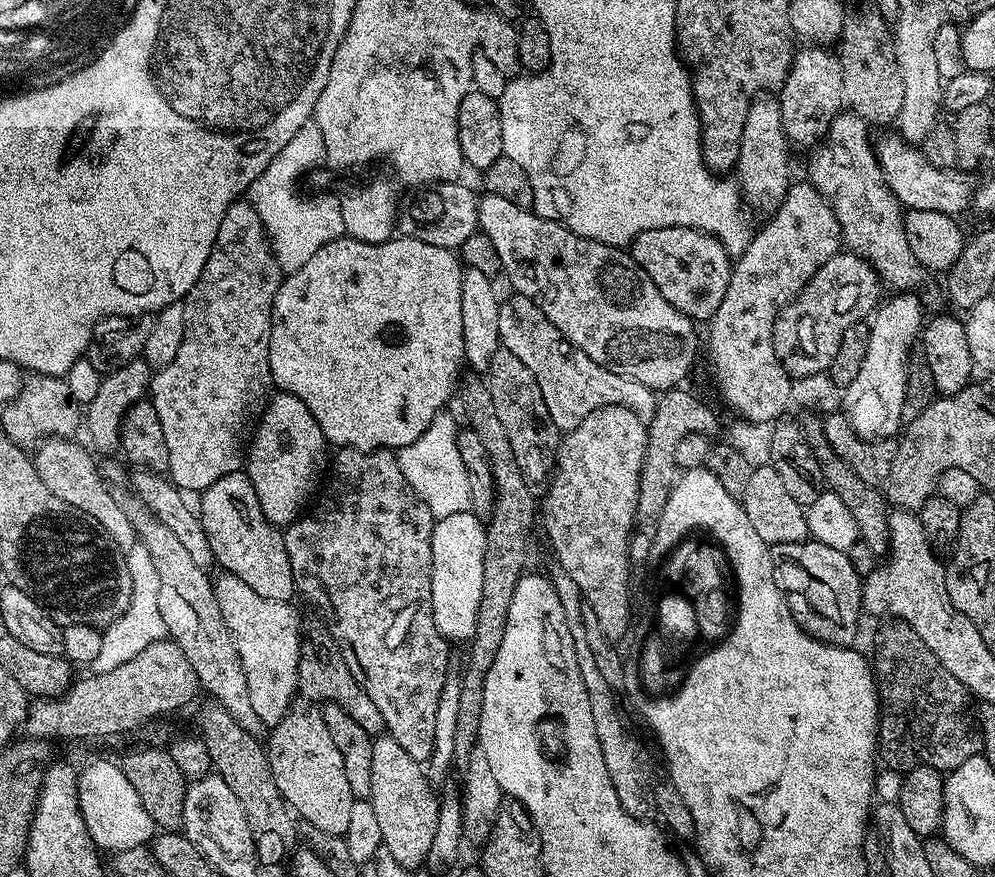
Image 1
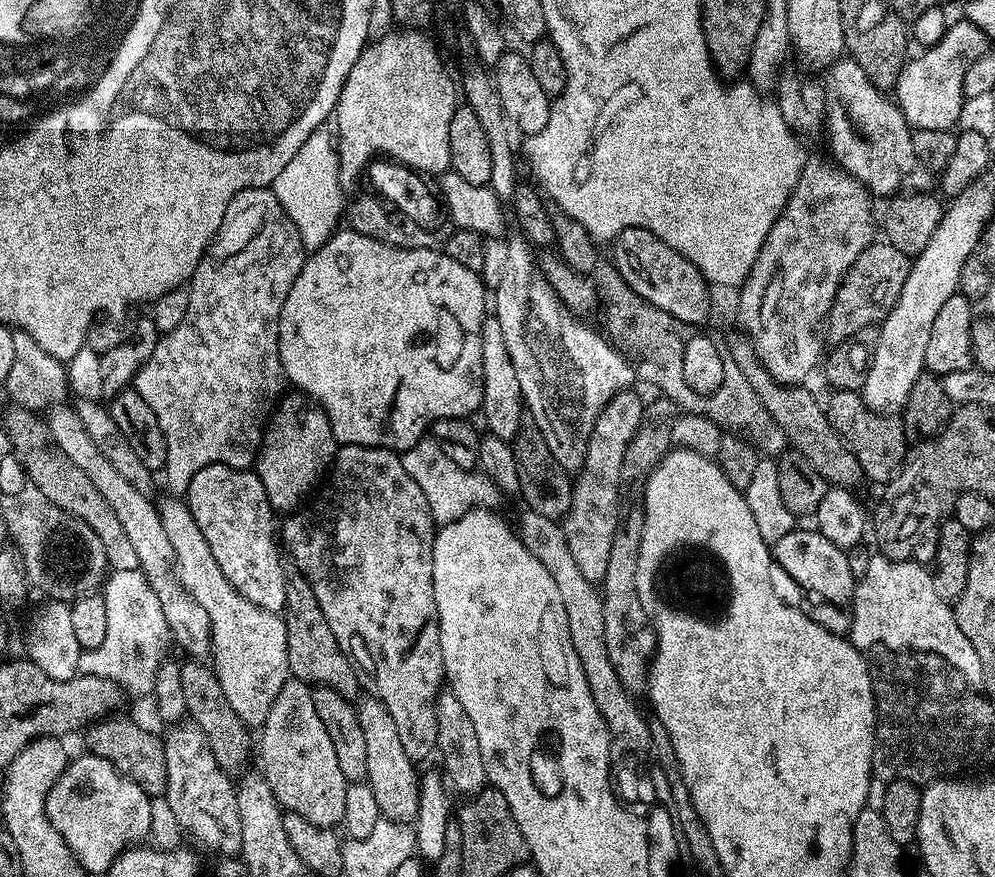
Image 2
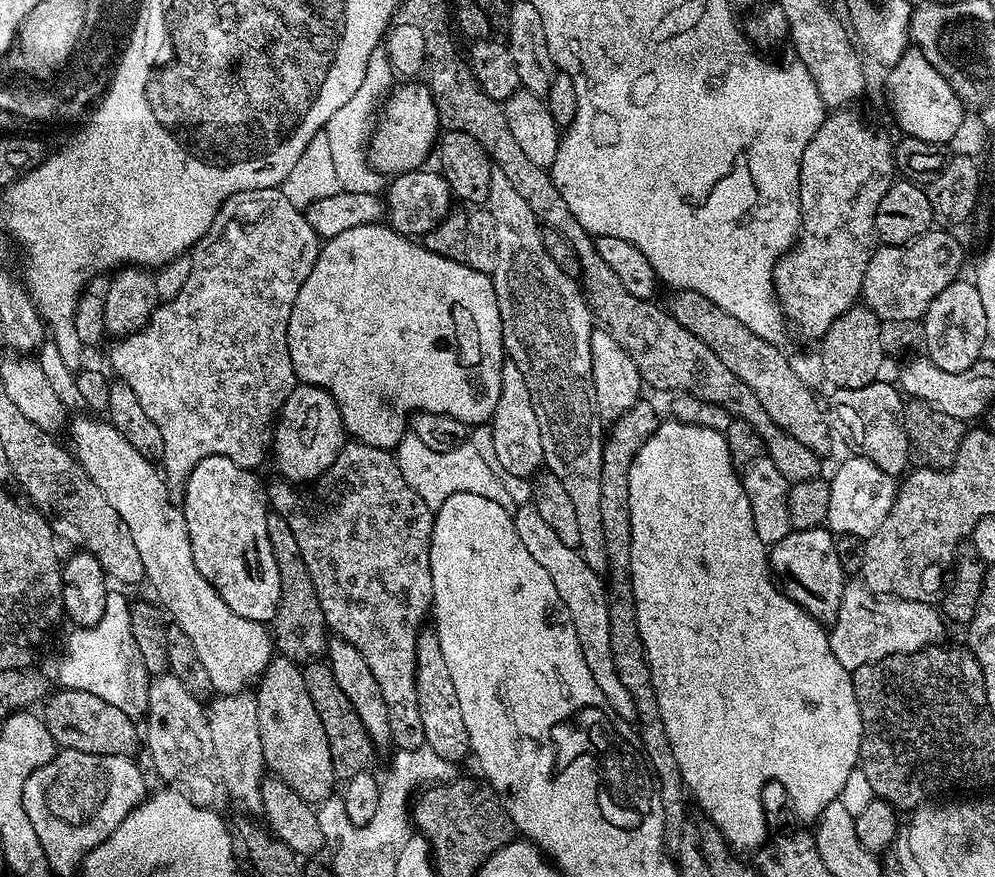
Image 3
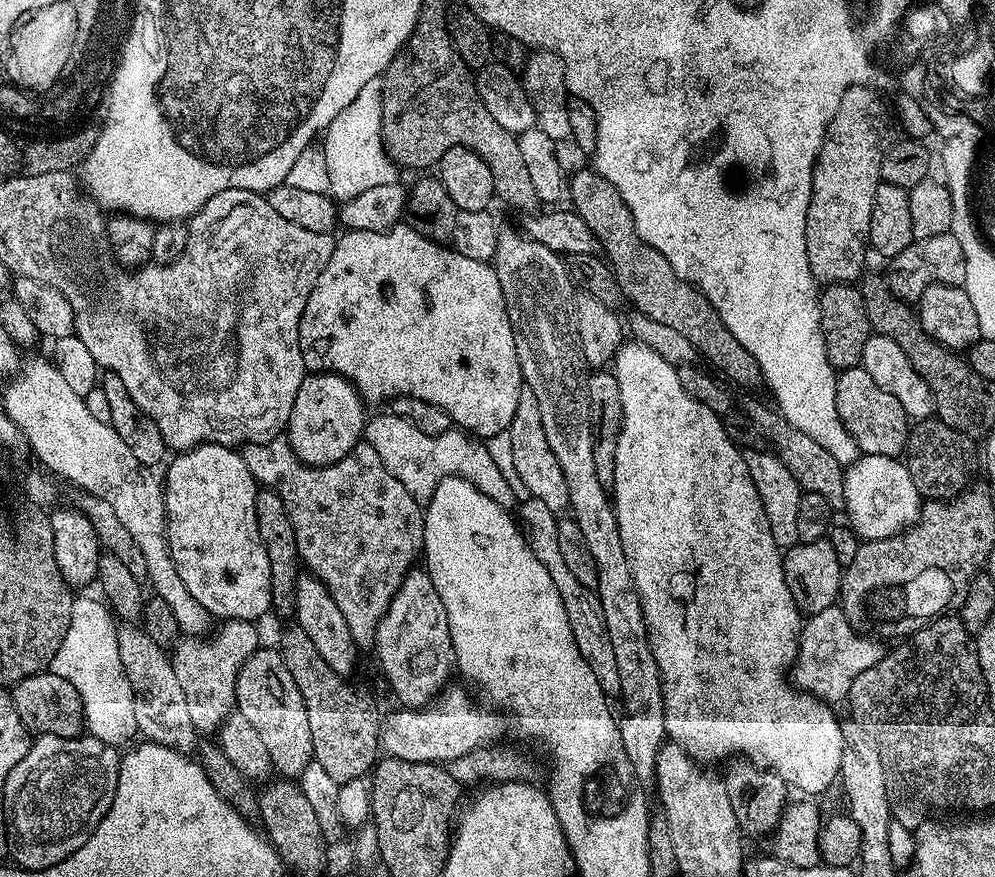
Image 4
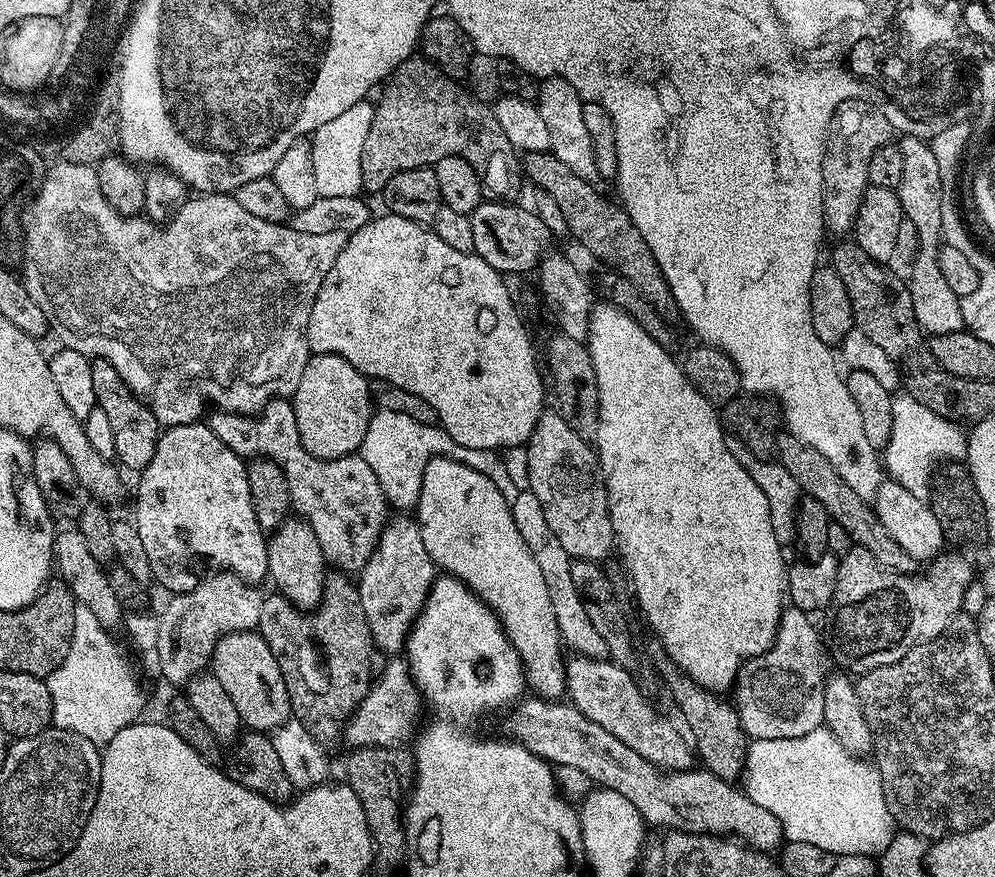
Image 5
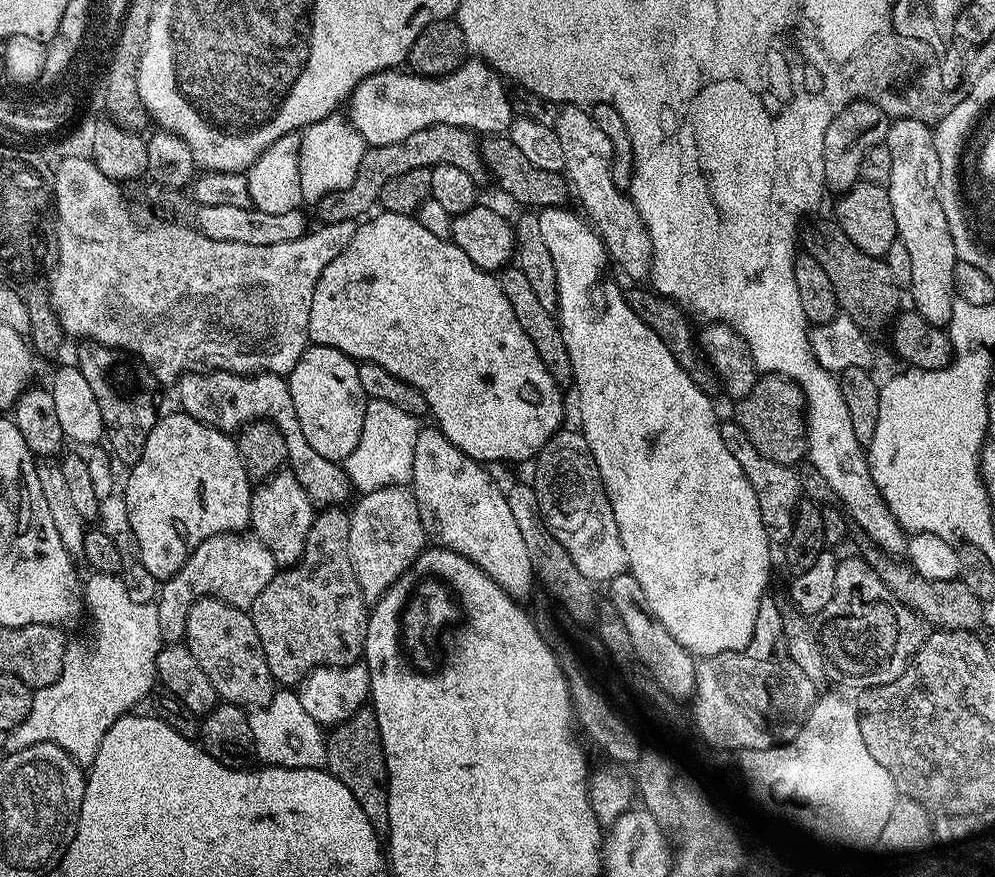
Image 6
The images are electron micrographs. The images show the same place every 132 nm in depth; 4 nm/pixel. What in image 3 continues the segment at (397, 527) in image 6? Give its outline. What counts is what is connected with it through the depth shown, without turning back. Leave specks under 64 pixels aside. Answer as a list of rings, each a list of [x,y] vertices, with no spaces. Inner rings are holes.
[[[434,630],[421,631],[416,640],[416,689],[418,690],[418,714],[422,714],[422,730],[427,748],[435,750],[451,764],[459,765],[460,760],[469,759],[470,738],[466,734],[466,722],[462,718],[462,709],[458,706],[458,694],[454,691],[454,682],[450,678],[450,669],[446,667],[446,658],[442,658],[442,646]]]

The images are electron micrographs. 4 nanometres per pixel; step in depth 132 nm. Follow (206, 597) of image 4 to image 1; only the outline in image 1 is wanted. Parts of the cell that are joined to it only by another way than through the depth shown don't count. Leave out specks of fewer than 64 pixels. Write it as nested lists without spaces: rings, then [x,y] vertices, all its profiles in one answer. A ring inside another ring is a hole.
[[[239,471],[218,478],[218,482],[199,493],[198,500],[198,515],[213,550],[215,563],[242,578],[254,594],[262,594],[262,598],[291,601],[296,583],[281,529],[269,522],[266,514],[262,514],[258,494],[254,494],[248,475]]]

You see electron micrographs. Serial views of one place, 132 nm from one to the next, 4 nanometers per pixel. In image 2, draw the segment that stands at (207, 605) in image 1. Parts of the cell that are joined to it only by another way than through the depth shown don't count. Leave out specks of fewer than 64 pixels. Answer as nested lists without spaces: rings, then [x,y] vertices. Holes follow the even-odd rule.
[[[53,407],[47,413],[46,423],[48,434],[58,451],[70,462],[74,462],[74,466],[78,466],[78,470],[82,470],[82,474],[86,474],[90,482],[94,482],[94,490],[98,490],[98,494],[102,494],[102,498],[110,502],[110,510],[118,514],[118,522],[122,522],[122,530],[126,530],[126,538],[130,538],[130,543],[138,553],[139,569],[148,579],[149,586],[162,605],[162,614],[166,614],[171,639],[175,643],[177,640],[188,651],[189,657],[207,657],[212,651],[212,627],[206,618],[206,610],[202,610],[202,606],[198,606],[198,602],[194,602],[192,595],[180,585],[180,578],[176,574],[174,546],[170,546],[170,538],[166,538],[166,530],[162,530],[157,505],[151,504],[145,493],[139,492],[130,482],[126,482],[117,470],[114,470],[113,464],[86,434],[86,428],[82,426],[75,407]]]

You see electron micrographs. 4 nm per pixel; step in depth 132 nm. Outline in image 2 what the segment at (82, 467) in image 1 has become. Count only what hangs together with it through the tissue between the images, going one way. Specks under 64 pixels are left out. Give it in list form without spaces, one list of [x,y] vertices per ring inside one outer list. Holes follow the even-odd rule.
[[[12,406],[9,409],[2,420],[2,427],[7,430],[12,451],[20,459],[24,473],[32,479],[34,486],[38,486],[38,490],[42,490],[42,494],[46,494],[46,498],[50,498],[54,506],[66,510],[66,514],[74,514],[74,518],[86,522],[86,526],[90,526],[90,530],[98,534],[112,572],[139,568],[138,553],[130,543],[130,538],[126,538],[126,530],[122,530],[118,514],[114,514],[114,510],[110,510],[110,502],[106,502],[106,498],[102,498],[102,494],[94,490],[94,482],[90,482],[90,478],[86,478],[86,474],[82,474],[82,470],[74,466],[74,462],[70,462],[58,451],[48,434],[47,423],[37,413],[25,408]]]

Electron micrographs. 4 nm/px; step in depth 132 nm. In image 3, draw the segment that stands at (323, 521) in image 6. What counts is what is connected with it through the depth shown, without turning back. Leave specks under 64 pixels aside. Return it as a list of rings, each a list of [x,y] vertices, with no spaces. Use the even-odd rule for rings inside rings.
[[[309,662],[303,665],[303,670],[306,694],[310,694],[310,702],[314,702],[314,710],[318,710],[318,718],[322,721],[322,730],[326,730],[326,742],[330,742],[330,762],[337,781],[347,782],[354,778],[354,774],[369,771],[373,767],[372,739],[366,734],[366,726],[362,726],[354,706],[350,706],[350,698],[342,694],[331,666],[327,662]]]

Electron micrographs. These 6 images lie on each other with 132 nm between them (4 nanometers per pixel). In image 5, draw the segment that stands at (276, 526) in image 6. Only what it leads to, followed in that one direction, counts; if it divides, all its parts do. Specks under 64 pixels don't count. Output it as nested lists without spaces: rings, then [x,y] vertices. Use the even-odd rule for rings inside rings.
[[[285,518],[267,537],[268,574],[267,579],[276,583],[275,591],[285,596],[292,605],[302,612],[317,608],[324,597],[324,578],[326,565],[322,546],[314,538],[314,530],[299,518]]]

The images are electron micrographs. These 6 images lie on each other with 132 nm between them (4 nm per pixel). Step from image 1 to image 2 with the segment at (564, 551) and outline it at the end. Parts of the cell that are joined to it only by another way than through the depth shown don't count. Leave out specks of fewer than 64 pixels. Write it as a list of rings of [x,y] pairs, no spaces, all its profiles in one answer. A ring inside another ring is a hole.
[[[625,390],[617,394],[605,406],[600,417],[596,419],[596,425],[590,434],[584,467],[579,469],[572,485],[572,509],[562,520],[564,537],[570,546],[570,554],[574,558],[575,564],[577,564],[578,570],[582,570],[582,574],[586,574],[586,578],[593,582],[603,581],[606,574],[606,565],[610,562],[610,546],[614,543],[614,534],[620,529],[622,458],[626,458],[626,446],[630,446],[630,442],[642,422],[644,405],[645,401],[643,399],[640,400],[636,390]]]

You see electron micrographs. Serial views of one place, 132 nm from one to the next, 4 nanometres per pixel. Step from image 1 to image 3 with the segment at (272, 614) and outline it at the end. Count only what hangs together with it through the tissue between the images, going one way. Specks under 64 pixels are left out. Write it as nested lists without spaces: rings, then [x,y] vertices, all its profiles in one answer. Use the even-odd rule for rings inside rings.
[[[88,414],[77,415],[77,420],[72,424],[72,455],[94,482],[94,486],[98,486],[102,494],[106,494],[106,502],[114,506],[114,510],[118,510],[122,522],[130,526],[134,546],[138,546],[138,555],[142,558],[145,581],[149,585],[152,583],[157,596],[155,599],[170,617],[171,623],[186,630],[190,642],[194,642],[194,651],[198,653],[202,666],[206,666],[206,674],[210,674],[213,689],[220,694],[245,691],[253,682],[259,681],[273,658],[274,641],[269,629],[250,618],[242,618],[242,614],[234,614],[234,610],[230,610],[230,606],[222,602],[218,590],[214,590],[214,586],[210,586],[210,582],[206,582],[206,578],[198,574],[198,566],[194,566],[194,554],[190,554],[190,534],[186,530],[186,518],[181,505],[170,498],[168,486],[157,465],[138,454],[138,450],[134,450],[134,446],[130,446],[130,442],[126,442],[126,438],[122,438],[122,434],[118,434],[118,430],[107,419],[91,420],[86,415]]]

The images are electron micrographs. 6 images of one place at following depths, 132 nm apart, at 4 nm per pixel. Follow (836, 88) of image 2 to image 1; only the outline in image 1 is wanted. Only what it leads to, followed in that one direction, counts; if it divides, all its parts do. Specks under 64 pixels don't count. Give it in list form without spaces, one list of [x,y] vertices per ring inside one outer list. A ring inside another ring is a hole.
[[[899,134],[877,139],[874,147],[884,180],[905,209],[934,210],[938,214],[959,217],[960,212],[970,208],[978,183],[971,171],[934,166],[919,147],[908,144]]]

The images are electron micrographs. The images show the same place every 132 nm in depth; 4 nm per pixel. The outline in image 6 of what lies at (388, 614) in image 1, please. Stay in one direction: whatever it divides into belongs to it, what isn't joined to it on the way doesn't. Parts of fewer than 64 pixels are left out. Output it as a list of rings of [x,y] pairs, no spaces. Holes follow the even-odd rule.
[[[201,370],[185,372],[178,381],[179,388],[179,407],[182,411],[219,432],[239,433],[243,425],[251,424],[253,420],[268,420],[278,426],[286,442],[290,471],[298,478],[313,505],[347,505],[348,495],[354,492],[352,481],[337,461],[322,458],[322,454],[315,452],[310,442],[306,442],[306,434],[302,434],[302,426],[298,426],[298,418],[294,414],[294,398],[290,398],[288,382],[284,376],[276,376],[273,372],[241,376],[238,372]]]

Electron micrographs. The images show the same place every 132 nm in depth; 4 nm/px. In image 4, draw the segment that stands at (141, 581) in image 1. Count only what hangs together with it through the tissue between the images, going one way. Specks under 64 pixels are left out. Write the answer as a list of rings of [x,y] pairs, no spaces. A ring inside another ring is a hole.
[[[88,594],[77,595],[72,601],[70,626],[66,638],[62,638],[62,646],[58,646],[58,654],[54,654],[50,671],[58,674],[58,678],[66,678],[66,682],[78,690],[87,735],[109,746],[127,745],[127,740],[135,737],[137,731],[134,694],[118,654],[118,624],[103,599],[91,600],[84,595]]]

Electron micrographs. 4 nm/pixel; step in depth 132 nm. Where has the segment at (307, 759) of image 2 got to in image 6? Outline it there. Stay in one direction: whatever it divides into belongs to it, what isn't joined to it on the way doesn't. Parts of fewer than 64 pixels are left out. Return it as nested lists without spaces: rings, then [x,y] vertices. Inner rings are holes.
[[[201,596],[188,611],[184,635],[186,647],[198,658],[198,666],[202,666],[206,678],[214,682],[214,690],[221,701],[237,704],[245,710],[263,708],[272,701],[274,681],[270,666],[266,666],[258,630],[254,630],[252,617],[245,609],[230,606],[213,596]]]

